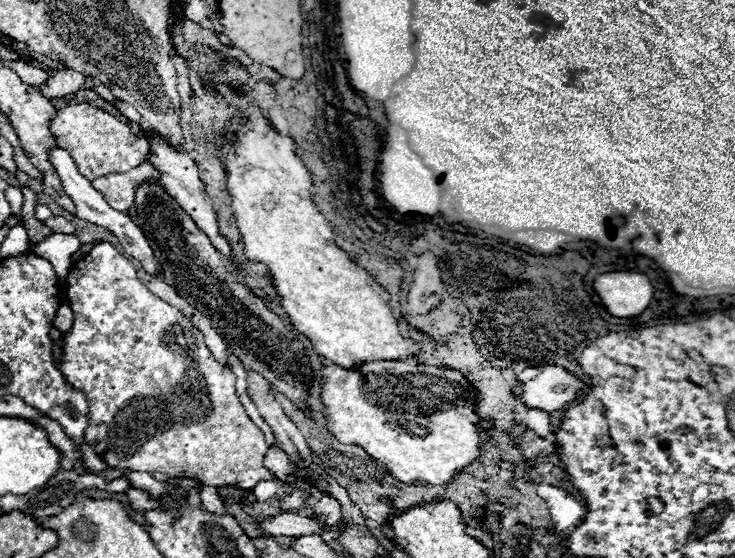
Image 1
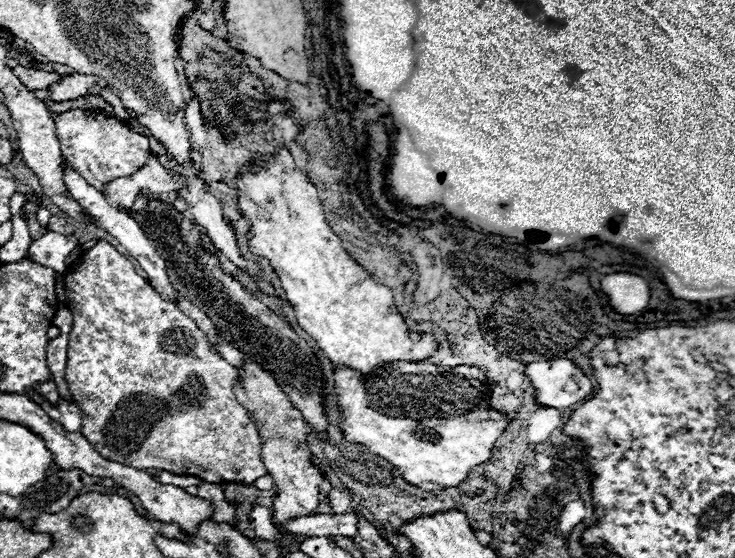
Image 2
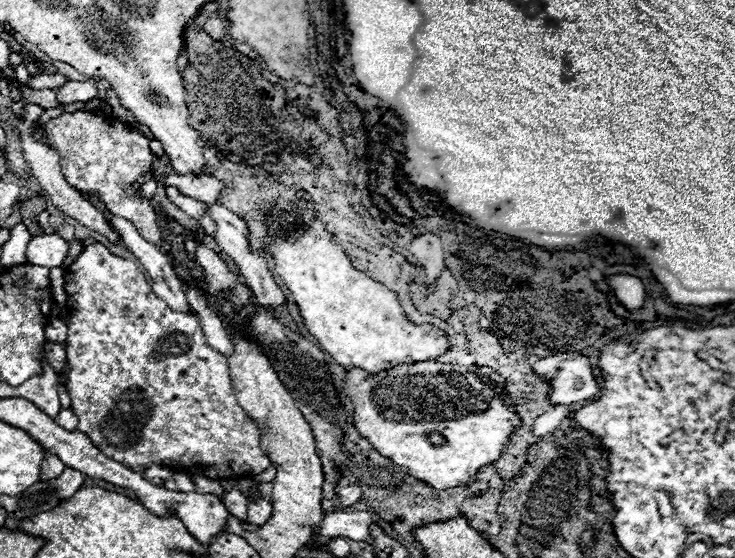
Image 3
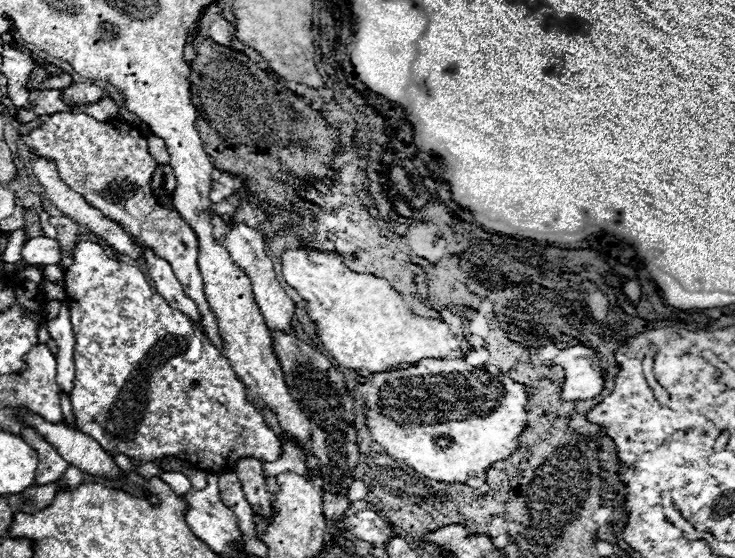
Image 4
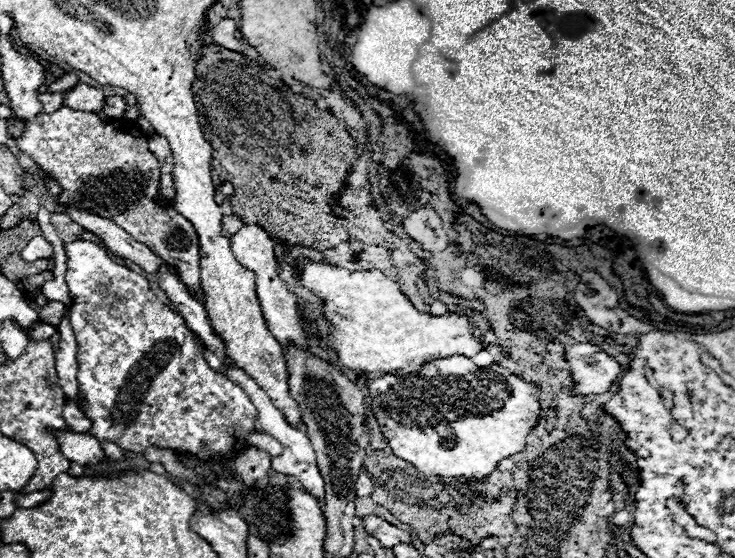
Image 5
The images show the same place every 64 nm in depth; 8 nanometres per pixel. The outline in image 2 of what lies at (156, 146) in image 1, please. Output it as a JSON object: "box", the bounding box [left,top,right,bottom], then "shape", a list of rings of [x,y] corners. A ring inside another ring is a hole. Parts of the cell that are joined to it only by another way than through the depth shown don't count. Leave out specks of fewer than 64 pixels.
{"box":[158,154,258,276],"shape":[[[168,154],[158,156],[158,162],[160,162],[164,168],[168,168],[168,172],[172,172],[174,176],[182,176],[184,180],[188,180],[188,184],[186,184],[182,190],[176,190],[176,192],[178,192],[178,196],[180,196],[182,200],[188,202],[188,214],[192,216],[192,220],[194,220],[198,226],[202,226],[202,228],[206,230],[206,234],[208,234],[208,238],[212,240],[212,244],[214,244],[214,246],[216,246],[216,248],[218,248],[228,260],[232,260],[238,268],[242,268],[246,274],[250,274],[250,276],[256,274],[256,272],[258,272],[258,266],[256,266],[254,262],[248,262],[246,258],[240,256],[240,252],[238,252],[238,244],[236,244],[236,238],[234,238],[234,232],[228,228],[226,220],[222,218],[222,208],[220,208],[218,200],[216,200],[212,194],[206,192],[202,178],[200,178],[198,172],[194,170],[194,162],[190,160],[190,162],[186,162],[186,164],[178,164],[178,162],[176,162],[174,158],[170,158]]]}

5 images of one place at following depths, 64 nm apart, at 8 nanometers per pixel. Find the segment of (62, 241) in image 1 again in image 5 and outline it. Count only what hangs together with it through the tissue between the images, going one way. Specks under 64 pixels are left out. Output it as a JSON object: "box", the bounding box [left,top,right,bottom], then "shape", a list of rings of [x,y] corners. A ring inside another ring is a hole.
{"box":[22,236,54,260],"shape":[[[36,236],[36,242],[32,242],[24,252],[22,252],[22,256],[26,258],[26,260],[48,260],[48,258],[52,258],[54,256],[54,248],[52,248],[52,244],[50,242],[46,242],[42,236]]]}

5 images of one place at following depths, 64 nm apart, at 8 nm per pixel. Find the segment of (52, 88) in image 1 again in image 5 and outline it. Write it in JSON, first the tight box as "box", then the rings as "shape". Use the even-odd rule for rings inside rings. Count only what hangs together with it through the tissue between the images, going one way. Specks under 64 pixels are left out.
{"box":[64,84,104,112],"shape":[[[76,84],[72,90],[64,94],[64,104],[74,110],[84,112],[96,112],[104,106],[104,92],[102,88],[94,88],[88,84]]]}

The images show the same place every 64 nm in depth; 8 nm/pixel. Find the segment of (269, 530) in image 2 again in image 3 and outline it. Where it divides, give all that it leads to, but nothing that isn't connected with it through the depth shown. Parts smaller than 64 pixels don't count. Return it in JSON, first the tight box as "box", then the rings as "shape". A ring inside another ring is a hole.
{"box":[248,500,272,526],"shape":[[[256,500],[248,504],[248,522],[254,526],[262,526],[266,524],[266,520],[270,518],[272,512],[272,504],[264,502],[264,500]]]}

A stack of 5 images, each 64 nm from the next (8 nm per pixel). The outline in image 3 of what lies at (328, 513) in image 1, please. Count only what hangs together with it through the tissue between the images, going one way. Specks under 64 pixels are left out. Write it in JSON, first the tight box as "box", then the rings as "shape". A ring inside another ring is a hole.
{"box":[336,484,362,508],"shape":[[[354,484],[354,486],[336,486],[336,494],[340,498],[340,508],[348,508],[352,506],[354,502],[360,500],[362,496],[362,490]]]}

